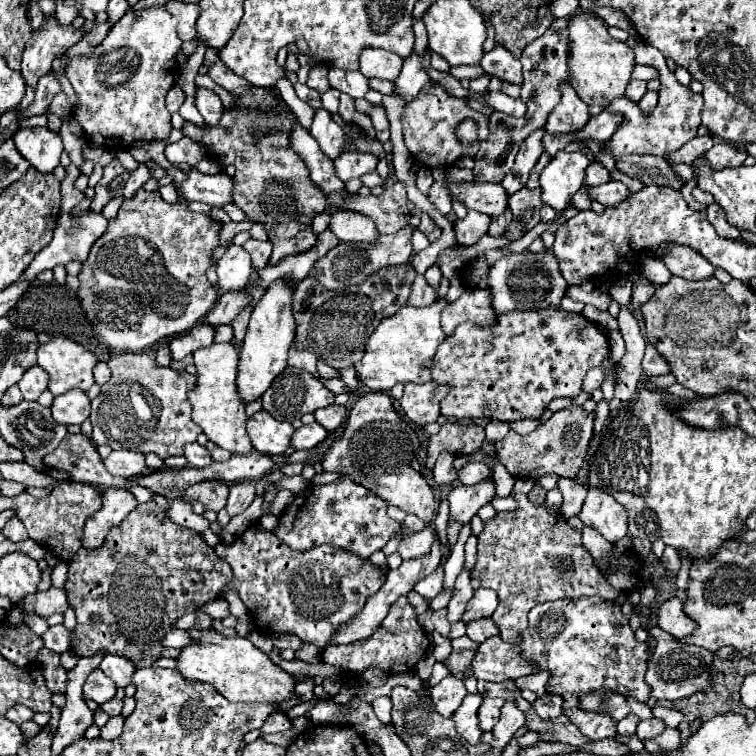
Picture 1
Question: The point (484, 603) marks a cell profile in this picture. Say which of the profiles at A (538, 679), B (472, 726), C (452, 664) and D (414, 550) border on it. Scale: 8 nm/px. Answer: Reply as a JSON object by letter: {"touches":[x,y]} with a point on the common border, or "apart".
{"A":"apart","B":"apart","C":"apart","D":"apart"}

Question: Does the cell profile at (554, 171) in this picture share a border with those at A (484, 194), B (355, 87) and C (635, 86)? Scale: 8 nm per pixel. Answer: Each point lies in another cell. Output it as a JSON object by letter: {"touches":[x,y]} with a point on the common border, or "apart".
{"A":"apart","B":"apart","C":"apart"}

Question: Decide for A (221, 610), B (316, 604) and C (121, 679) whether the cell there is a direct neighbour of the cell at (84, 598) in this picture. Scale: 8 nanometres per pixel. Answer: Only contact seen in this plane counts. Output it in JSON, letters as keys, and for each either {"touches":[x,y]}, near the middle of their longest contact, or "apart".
{"A":{"touches":[208,602]},"B":{"touches":[228,564]},"C":{"touches":[123,657]}}

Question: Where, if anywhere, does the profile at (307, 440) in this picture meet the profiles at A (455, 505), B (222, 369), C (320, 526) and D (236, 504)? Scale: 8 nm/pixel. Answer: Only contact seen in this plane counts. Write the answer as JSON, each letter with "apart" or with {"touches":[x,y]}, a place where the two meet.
{"A":"apart","B":"apart","C":"apart","D":"apart"}

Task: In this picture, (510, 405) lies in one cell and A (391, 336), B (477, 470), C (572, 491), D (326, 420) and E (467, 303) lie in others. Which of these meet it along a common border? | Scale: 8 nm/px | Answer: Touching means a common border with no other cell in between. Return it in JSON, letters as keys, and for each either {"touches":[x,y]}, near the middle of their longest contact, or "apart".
{"A":{"touches":[433,358]},"B":"apart","C":"apart","D":"apart","E":{"touches":[474,324]}}

